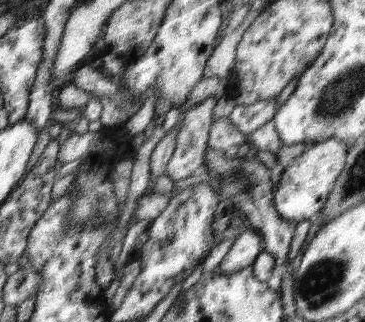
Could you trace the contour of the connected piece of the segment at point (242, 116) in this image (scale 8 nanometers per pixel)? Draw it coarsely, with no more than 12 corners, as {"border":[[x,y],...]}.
{"border":[[277,98],[236,105],[228,119],[246,136],[271,121]]}

